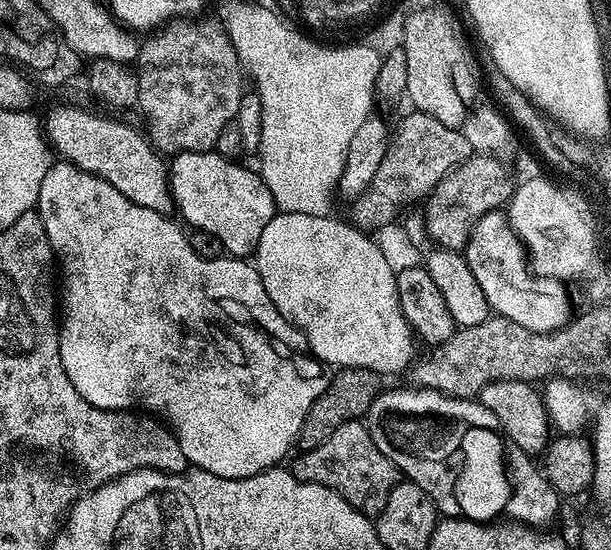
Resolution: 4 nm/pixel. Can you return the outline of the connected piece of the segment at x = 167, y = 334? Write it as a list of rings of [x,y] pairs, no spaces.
[[[59,159],[49,167],[49,171],[45,175],[45,180],[41,182],[41,195],[37,212],[41,223],[45,227],[45,235],[49,235],[49,243],[51,244],[52,254],[56,258],[63,257],[63,289],[61,285],[61,324],[59,326],[59,350],[61,351],[61,363],[65,367],[65,375],[69,375],[69,383],[73,383],[73,387],[77,387],[77,395],[81,395],[81,399],[88,401],[93,407],[105,409],[108,411],[131,411],[136,408],[135,404],[140,401],[144,405],[146,412],[151,415],[158,414],[160,418],[166,421],[175,438],[179,440],[181,451],[185,451],[185,459],[188,466],[196,469],[204,469],[218,477],[228,477],[229,479],[237,479],[238,477],[252,477],[258,473],[264,473],[266,469],[274,469],[280,464],[279,461],[299,440],[299,432],[305,423],[305,415],[309,415],[309,407],[313,407],[313,403],[323,394],[327,382],[328,374],[325,372],[325,366],[318,357],[315,357],[310,349],[307,348],[307,338],[303,336],[300,329],[295,328],[291,322],[285,320],[277,311],[277,307],[273,307],[273,299],[269,299],[269,295],[265,295],[265,287],[259,278],[259,272],[255,270],[254,264],[250,260],[240,259],[230,255],[224,255],[217,259],[201,259],[193,251],[188,234],[182,233],[177,226],[170,220],[170,216],[153,211],[149,207],[141,207],[137,203],[133,203],[129,199],[125,199],[125,195],[121,195],[121,191],[117,191],[117,187],[113,187],[109,183],[105,183],[105,179],[101,179],[92,173],[83,173],[75,165],[70,165],[68,161]]]

